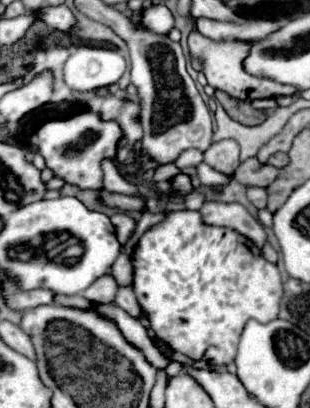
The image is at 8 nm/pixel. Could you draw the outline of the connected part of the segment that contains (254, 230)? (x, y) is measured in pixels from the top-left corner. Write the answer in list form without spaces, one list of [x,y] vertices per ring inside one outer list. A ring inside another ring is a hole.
[[[205,202],[199,210],[203,224],[207,226],[225,226],[231,228],[251,242],[255,242],[259,248],[265,244],[267,234],[263,226],[253,218],[241,204],[223,204],[223,202]]]

